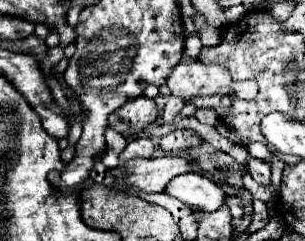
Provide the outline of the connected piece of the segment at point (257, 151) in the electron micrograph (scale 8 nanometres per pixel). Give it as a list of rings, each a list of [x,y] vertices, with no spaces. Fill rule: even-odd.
[[[254,142],[252,146],[248,146],[248,152],[250,152],[252,158],[258,158],[258,160],[270,164],[270,166],[272,166],[272,162],[274,162],[274,160],[272,160],[272,154],[270,154],[270,148],[268,148],[266,144],[262,144],[262,142]]]

